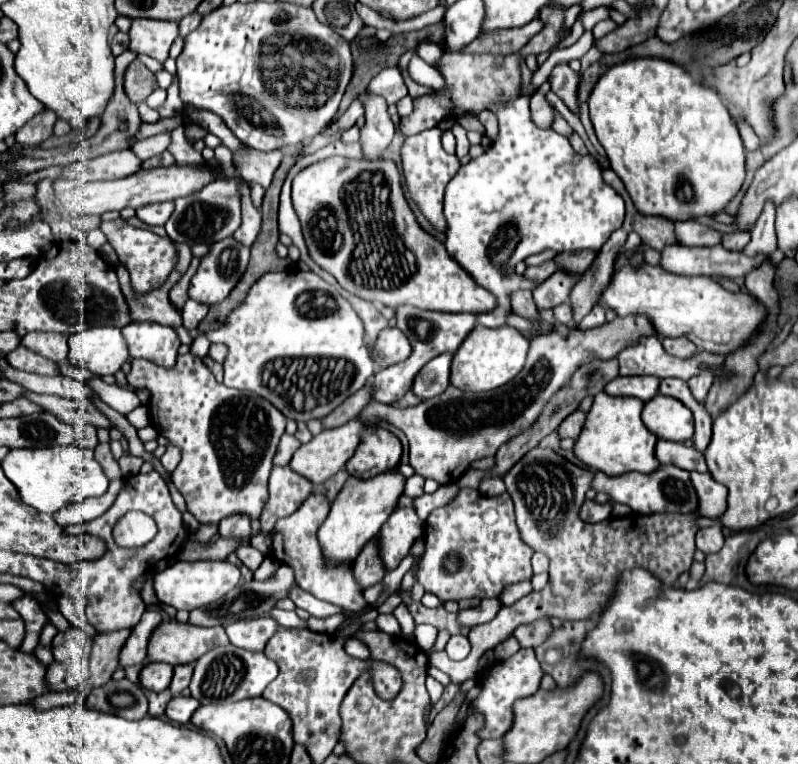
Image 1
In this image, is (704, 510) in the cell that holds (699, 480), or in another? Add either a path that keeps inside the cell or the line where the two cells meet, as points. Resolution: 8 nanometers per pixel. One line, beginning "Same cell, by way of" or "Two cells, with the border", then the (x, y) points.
Same cell, by way of (702, 495)

